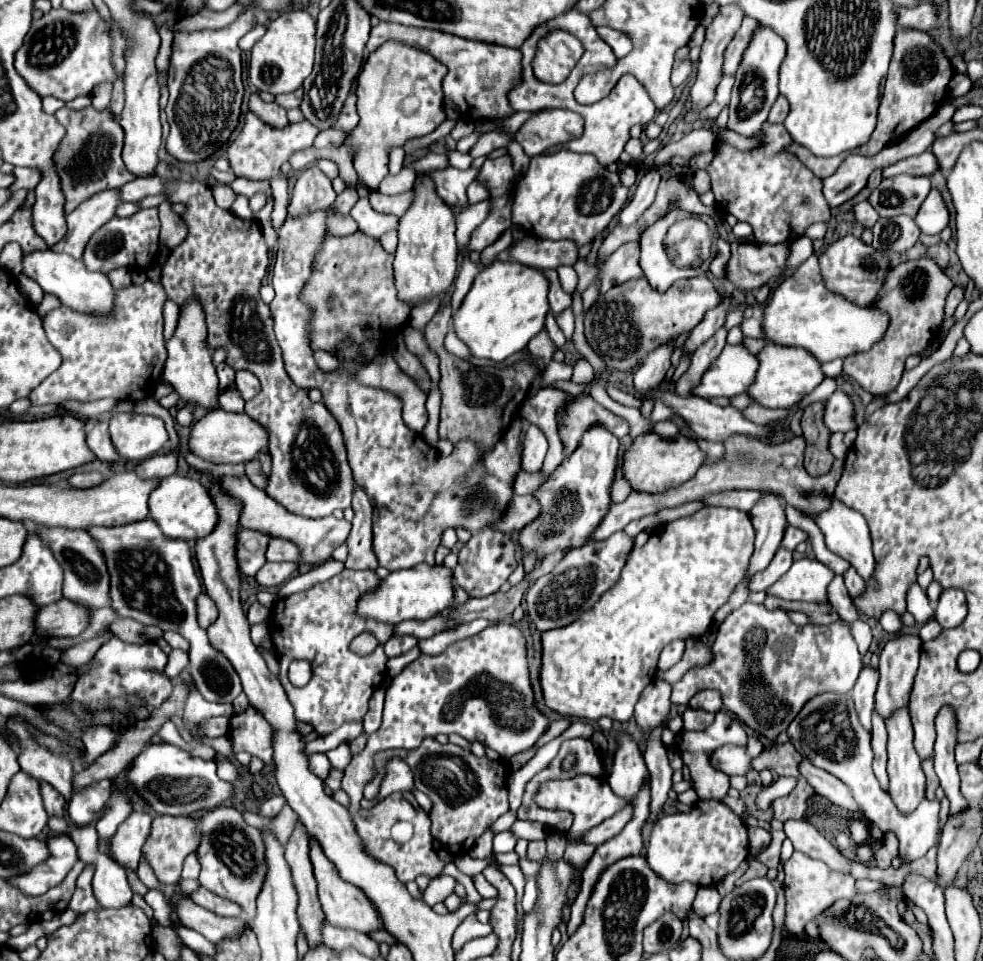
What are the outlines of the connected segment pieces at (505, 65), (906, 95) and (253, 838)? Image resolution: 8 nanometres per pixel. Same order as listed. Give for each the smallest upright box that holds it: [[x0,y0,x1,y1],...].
[[367,23,519,119],[853,29,953,157],[195,807,265,919]]

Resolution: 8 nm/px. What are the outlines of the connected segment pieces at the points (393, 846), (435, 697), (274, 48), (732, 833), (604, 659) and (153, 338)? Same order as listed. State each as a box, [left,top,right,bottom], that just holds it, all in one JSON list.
[[353,791,455,883],[343,623,549,815],[249,11,315,95],[647,801,747,887],[541,507,755,721],[31,279,167,405]]

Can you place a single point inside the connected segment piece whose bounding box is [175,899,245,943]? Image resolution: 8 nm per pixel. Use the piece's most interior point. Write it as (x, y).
(211, 926)

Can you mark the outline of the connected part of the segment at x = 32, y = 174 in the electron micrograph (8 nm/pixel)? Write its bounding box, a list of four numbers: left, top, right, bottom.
[9,167,41,193]

